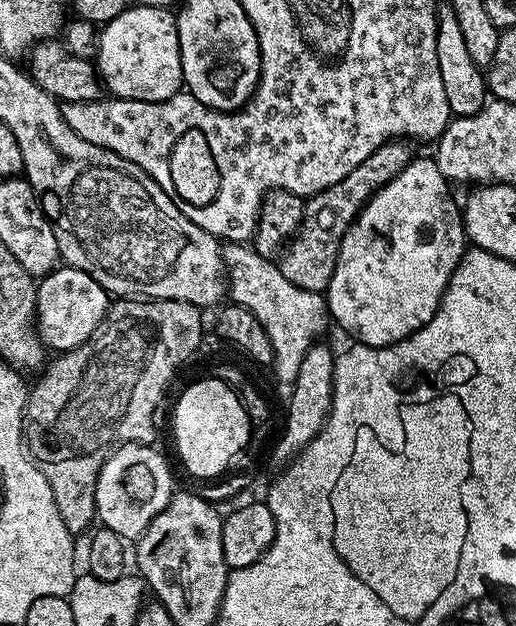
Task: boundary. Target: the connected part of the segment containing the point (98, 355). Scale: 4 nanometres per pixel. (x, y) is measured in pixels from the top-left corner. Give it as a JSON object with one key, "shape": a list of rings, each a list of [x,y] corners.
{"shape":[[[117,299],[104,315],[98,330],[94,330],[94,334],[90,334],[82,346],[59,353],[55,357],[56,361],[53,364],[51,361],[43,369],[40,381],[31,385],[26,409],[27,423],[24,425],[26,448],[39,464],[46,482],[50,482],[58,514],[62,514],[62,522],[66,522],[69,532],[87,533],[93,527],[97,519],[98,474],[116,449],[123,444],[153,443],[152,439],[156,436],[156,407],[180,360],[186,359],[188,352],[194,351],[200,344],[200,335],[204,332],[200,316],[201,309],[177,300]]]}

